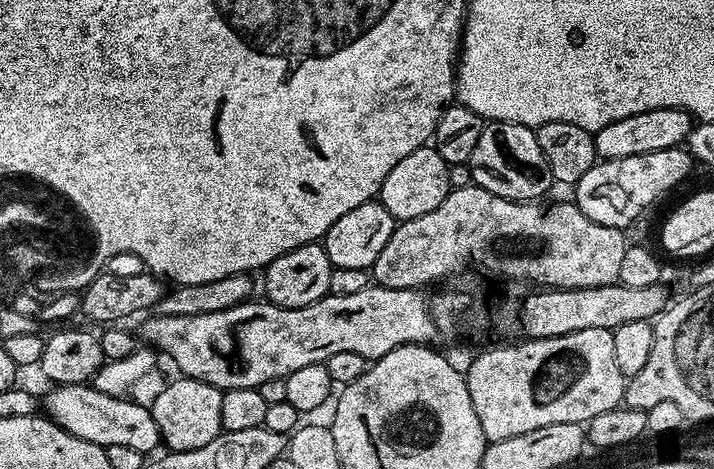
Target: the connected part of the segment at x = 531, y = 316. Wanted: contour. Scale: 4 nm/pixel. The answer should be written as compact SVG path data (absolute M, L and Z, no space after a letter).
M622 283L594 286L593 288L553 288L536 290L528 300L527 339L541 340L562 334L574 334L578 330L595 328L614 329L622 322L652 320L660 315L670 303L663 283L654 286L626 286Z

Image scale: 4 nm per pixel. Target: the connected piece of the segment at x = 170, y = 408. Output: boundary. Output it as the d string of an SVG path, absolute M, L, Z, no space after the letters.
M176 378L173 384L168 384L153 400L150 400L152 417L160 431L161 441L171 451L185 452L198 450L198 446L206 446L222 429L222 398L224 392L210 386L201 380Z

